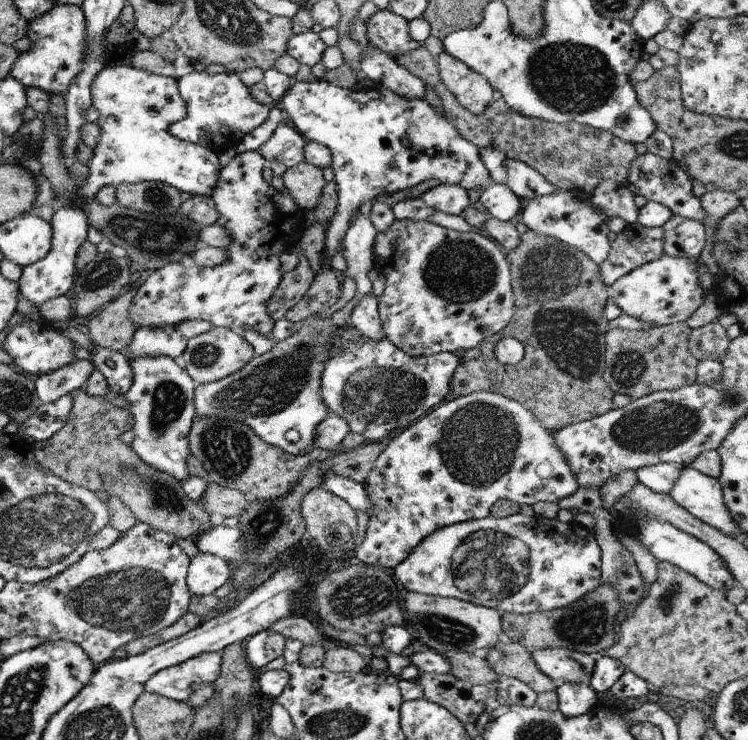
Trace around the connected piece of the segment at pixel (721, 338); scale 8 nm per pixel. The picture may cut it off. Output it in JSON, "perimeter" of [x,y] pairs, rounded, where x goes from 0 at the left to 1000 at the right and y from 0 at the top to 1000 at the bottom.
{"perimeter":[[[956,432],[937,443],[925,445],[918,457],[918,470],[932,488],[960,488],[972,476],[975,461],[971,446]]]}

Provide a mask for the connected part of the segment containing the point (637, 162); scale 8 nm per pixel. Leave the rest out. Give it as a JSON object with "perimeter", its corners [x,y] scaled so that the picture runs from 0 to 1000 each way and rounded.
{"perimeter":[[[861,205],[852,209],[849,216],[845,216],[844,222],[841,222],[838,241],[833,243],[832,250],[849,265],[858,265],[864,272],[885,276],[900,291],[921,297],[932,297],[932,300],[937,301],[943,295],[943,286],[940,286],[940,281],[934,276],[934,268],[924,259],[925,247],[926,245],[920,235],[898,215],[884,214],[884,211],[876,211],[870,205]]]}

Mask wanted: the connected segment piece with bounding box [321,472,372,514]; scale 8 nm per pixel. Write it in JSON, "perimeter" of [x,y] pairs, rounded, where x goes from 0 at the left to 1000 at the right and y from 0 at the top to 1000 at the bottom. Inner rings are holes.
{"perimeter":[[[434,638],[429,658],[451,673],[459,674],[472,689],[477,688],[488,695],[496,695],[496,678],[491,673],[485,654],[477,654],[465,646],[451,643],[445,638]]]}

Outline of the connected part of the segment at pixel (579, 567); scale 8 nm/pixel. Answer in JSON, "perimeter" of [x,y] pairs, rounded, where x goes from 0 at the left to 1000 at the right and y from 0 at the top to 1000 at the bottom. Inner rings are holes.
{"perimeter":[[[689,693],[668,701],[651,697],[586,714],[568,724],[535,761],[528,762],[521,774],[528,781],[528,785],[533,785],[536,792],[544,799],[587,805],[590,808],[610,808],[611,811],[662,823],[667,828],[713,830],[713,827],[729,827],[731,824],[742,824],[742,822],[753,822],[753,819],[774,811],[785,800],[795,797],[802,789],[802,751],[801,735],[795,732],[790,716],[779,712],[779,709],[769,704],[753,707],[743,700],[733,701],[715,695],[701,697],[699,695]]]}

